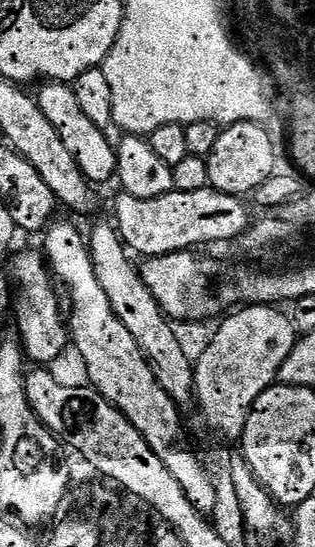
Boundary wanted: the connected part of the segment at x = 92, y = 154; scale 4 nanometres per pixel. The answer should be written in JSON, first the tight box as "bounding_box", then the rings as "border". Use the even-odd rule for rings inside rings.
{"bounding_box":[37,83,119,183],"border":[[[47,83],[40,93],[37,93],[37,100],[45,119],[53,123],[53,131],[61,135],[61,143],[65,143],[69,155],[77,159],[77,167],[87,176],[88,181],[98,183],[98,181],[107,181],[116,176],[119,168],[119,155],[116,146],[111,145],[107,138],[108,134],[97,127],[97,123],[92,123],[81,111],[81,106],[77,104],[77,95],[74,88],[67,83]]]}

